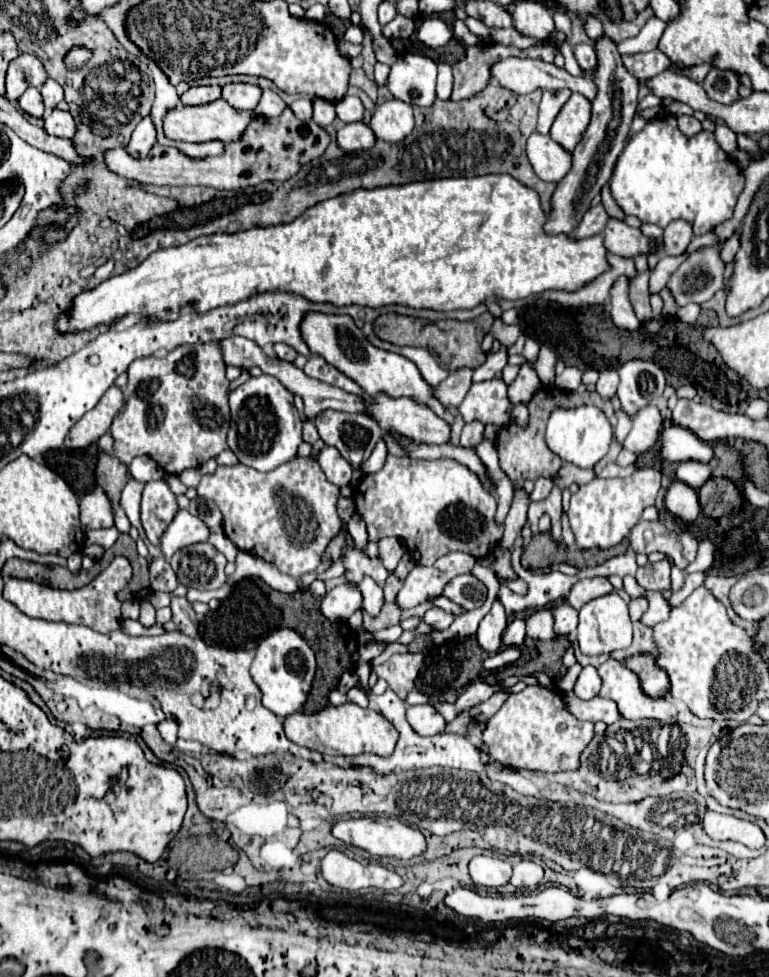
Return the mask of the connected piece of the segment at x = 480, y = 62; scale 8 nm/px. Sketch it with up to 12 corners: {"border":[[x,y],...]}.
{"border":[[467,47],[453,65],[451,101],[469,99],[489,83],[489,65],[505,57],[553,63],[553,47]]}

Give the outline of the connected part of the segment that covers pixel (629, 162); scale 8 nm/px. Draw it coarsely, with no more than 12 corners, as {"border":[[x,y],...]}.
{"border":[[673,115],[635,133],[611,175],[625,215],[695,235],[733,217],[743,173]]}

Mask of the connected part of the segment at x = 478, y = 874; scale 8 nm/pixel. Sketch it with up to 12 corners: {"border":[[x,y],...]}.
{"border":[[477,855],[469,863],[475,885],[501,887],[511,879],[511,863]]}

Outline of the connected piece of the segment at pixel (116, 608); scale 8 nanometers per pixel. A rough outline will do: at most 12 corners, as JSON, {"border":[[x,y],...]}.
{"border":[[125,557],[63,591],[7,579],[3,597],[27,617],[121,629]]}

